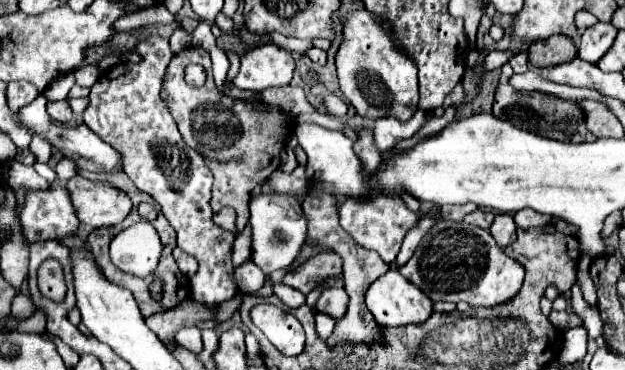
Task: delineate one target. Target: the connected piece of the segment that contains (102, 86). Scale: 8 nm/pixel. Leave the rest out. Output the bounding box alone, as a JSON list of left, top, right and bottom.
[82,35,238,305]

